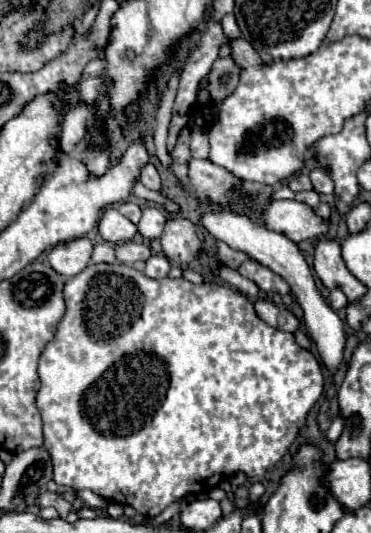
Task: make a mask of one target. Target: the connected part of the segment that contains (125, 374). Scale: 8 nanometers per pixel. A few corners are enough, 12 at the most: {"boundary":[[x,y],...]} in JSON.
{"boundary":[[88,265],[54,481],[156,517],[284,457],[314,355],[226,285]]}

